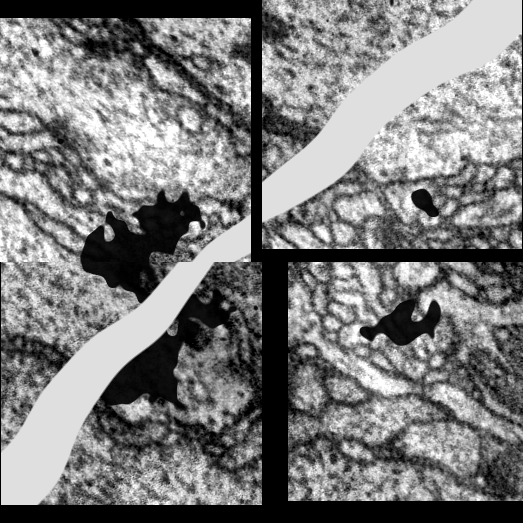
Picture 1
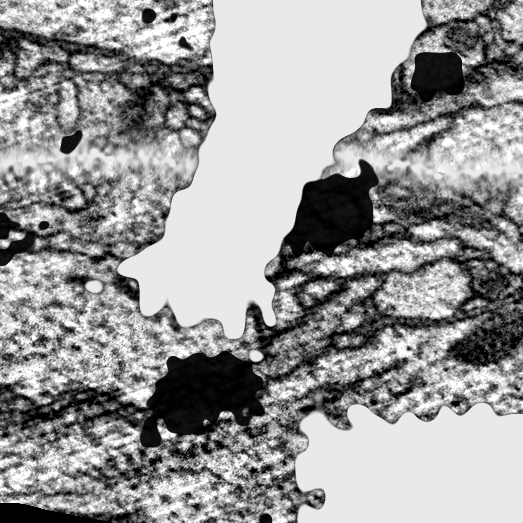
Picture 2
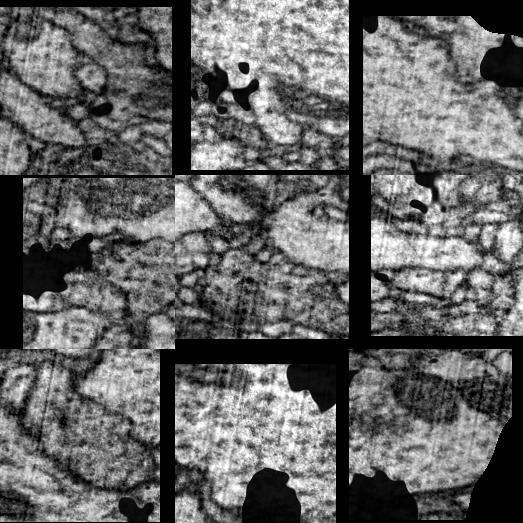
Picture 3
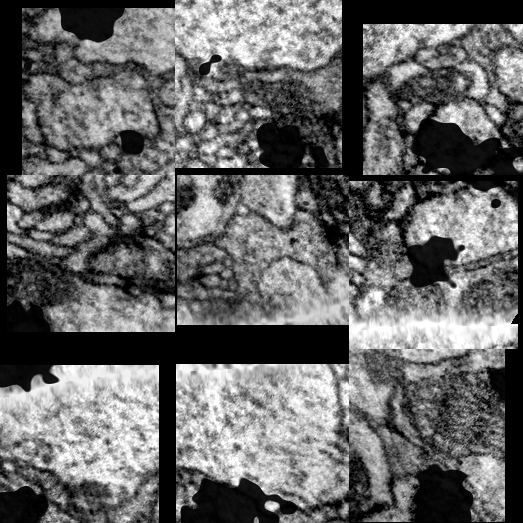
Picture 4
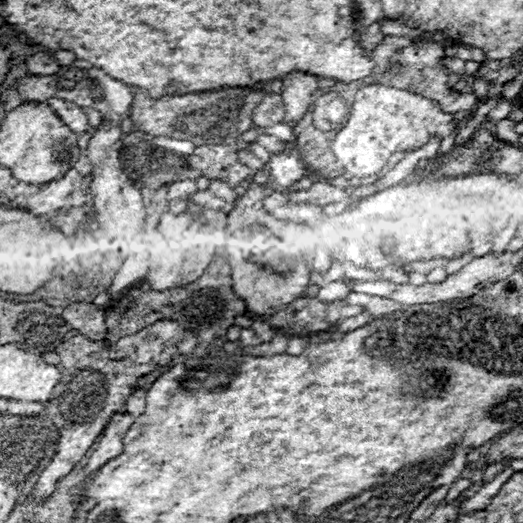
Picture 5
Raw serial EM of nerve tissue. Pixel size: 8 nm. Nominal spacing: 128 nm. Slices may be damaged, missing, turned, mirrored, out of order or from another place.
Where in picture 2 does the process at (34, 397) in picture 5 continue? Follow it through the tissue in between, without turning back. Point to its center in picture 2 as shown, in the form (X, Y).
(435, 292)

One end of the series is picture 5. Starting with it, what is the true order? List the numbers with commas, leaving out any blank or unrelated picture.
5, 4, 3, 2, 1

